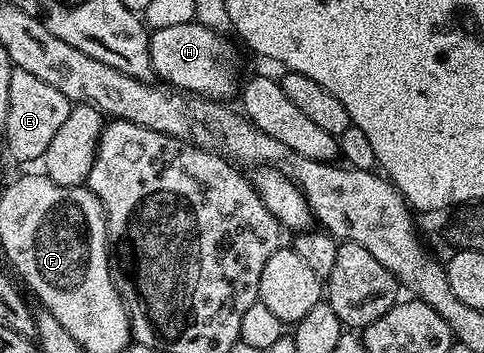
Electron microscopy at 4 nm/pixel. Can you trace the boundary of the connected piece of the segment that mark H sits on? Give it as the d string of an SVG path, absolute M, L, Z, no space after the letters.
M196 20L154 29L150 33L149 53L152 60L152 73L159 76L162 83L175 87L186 94L203 96L218 102L229 102L239 92L237 72L235 70L235 54L229 41L222 33L216 33L209 27L201 25Z

